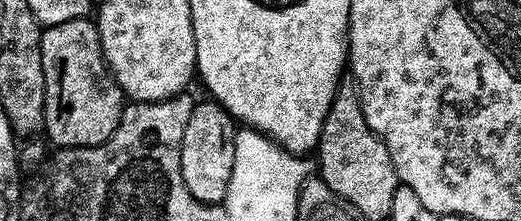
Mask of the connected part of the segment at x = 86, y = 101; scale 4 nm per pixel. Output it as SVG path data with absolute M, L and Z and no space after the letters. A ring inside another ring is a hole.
M87 17L48 25L40 32L41 67L45 71L45 137L65 149L105 143L121 119L125 94L107 68L99 30Z

